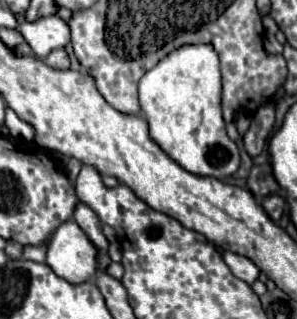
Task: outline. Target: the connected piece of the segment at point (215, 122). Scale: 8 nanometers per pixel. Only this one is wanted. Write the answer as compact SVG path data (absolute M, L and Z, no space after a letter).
M183 45L159 61L139 81L139 103L149 125L151 139L189 173L225 179L239 169L239 149L235 141L227 137L225 121L221 115L221 73L217 53L211 45Z

